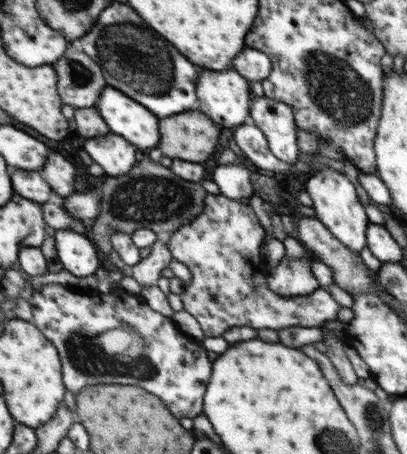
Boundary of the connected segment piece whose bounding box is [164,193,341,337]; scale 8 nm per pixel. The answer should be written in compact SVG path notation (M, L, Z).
M206 194L204 211L190 223L180 227L172 234L164 235L172 260L184 264L191 272L191 282L185 284L181 295L183 309L189 312L200 323L205 337L222 337L230 326L250 326L250 328L288 328L300 325L304 328L320 327L328 320L338 320L336 315L341 306L324 289L319 288L304 296L283 297L276 294L266 284L262 274L262 246L266 231L250 205L241 199L230 199L225 195Z

